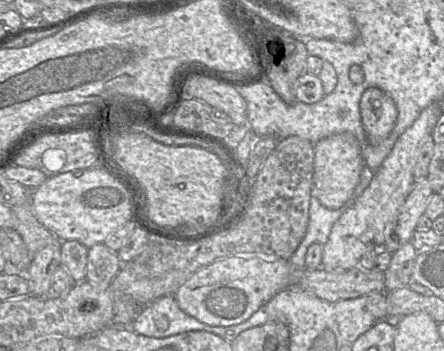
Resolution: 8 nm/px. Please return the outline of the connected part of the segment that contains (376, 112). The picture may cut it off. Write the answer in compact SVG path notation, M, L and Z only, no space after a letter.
M370 87L360 99L360 114L368 141L374 146L386 139L395 127L398 110L387 93Z

